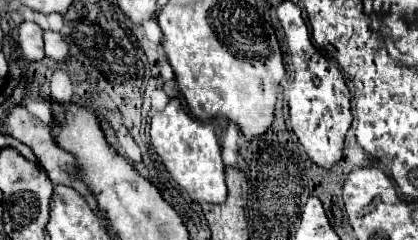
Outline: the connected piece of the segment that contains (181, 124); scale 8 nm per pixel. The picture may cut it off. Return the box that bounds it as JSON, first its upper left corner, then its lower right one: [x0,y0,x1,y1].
[151,98,227,204]

